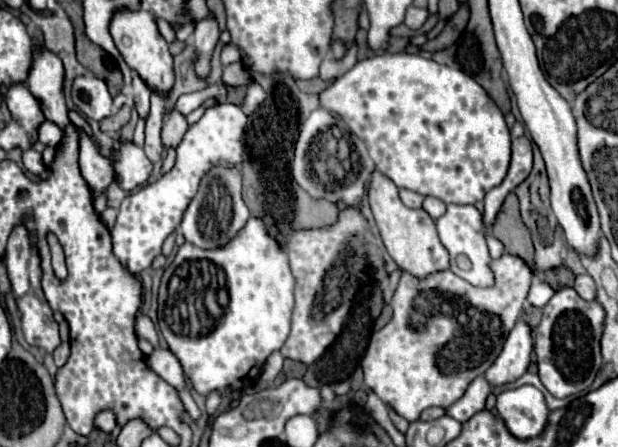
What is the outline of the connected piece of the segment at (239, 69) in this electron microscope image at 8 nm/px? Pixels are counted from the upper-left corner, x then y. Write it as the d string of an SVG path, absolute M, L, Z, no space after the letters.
M232 63L222 71L222 83L226 87L248 87L252 83L252 75L244 63Z

